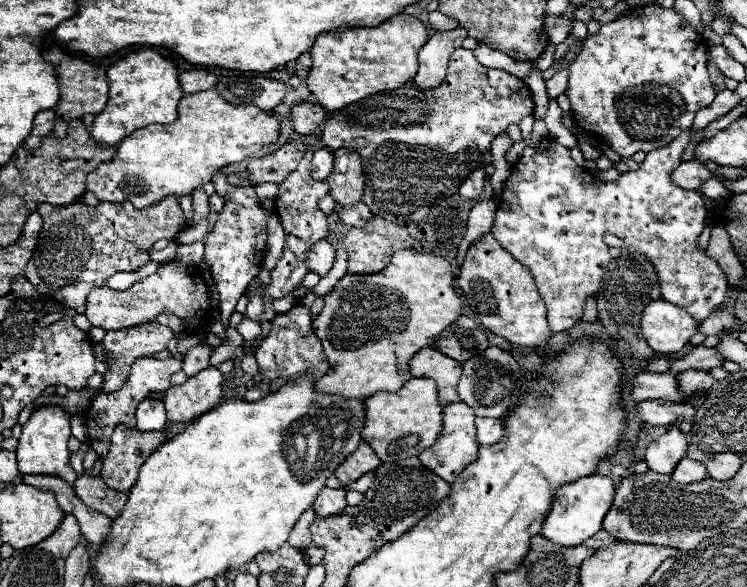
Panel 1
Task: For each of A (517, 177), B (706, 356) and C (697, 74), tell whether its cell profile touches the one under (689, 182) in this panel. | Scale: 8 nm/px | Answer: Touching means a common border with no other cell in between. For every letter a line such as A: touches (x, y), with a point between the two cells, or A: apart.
A: touches (677, 184)
B: apart
C: apart

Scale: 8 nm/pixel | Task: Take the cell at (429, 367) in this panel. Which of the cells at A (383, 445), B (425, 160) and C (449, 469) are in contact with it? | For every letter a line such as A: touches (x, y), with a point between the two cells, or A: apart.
A: touches (436, 386)
B: apart
C: touches (451, 402)

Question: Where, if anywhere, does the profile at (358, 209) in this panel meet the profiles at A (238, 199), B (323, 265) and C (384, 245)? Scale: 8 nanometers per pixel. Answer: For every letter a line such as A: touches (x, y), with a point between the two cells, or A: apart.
A: apart
B: apart
C: touches (363, 224)

